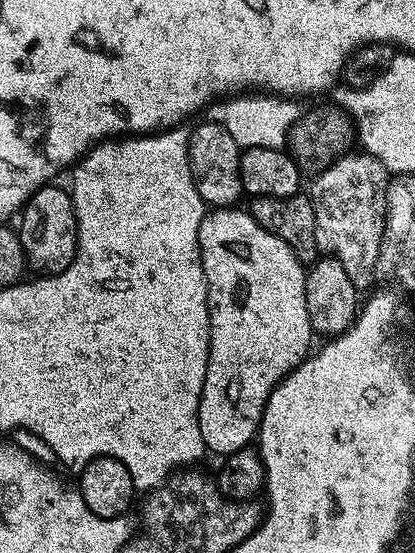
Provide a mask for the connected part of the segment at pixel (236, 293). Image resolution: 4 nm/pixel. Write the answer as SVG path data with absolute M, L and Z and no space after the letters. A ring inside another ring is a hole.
M240 207L213 208L211 211L205 212L204 222L200 225L200 258L202 259L202 267L208 284L210 347L208 348L206 379L204 380L200 406L198 407L198 427L202 431L204 447L209 454L221 453L221 455L227 455L237 453L239 449L247 449L257 440L260 432L260 420L273 387L280 384L281 379L291 369L295 369L305 357L309 356L310 350L313 348L312 337L314 338L314 330L310 323L310 315L306 311L306 283L304 282L306 269L305 266L300 264L300 260L294 255L294 251L290 251L290 247L286 247L286 243L282 243L282 239L278 239L278 235L270 235L270 231L263 229L252 218L251 212L244 210L243 213Z

